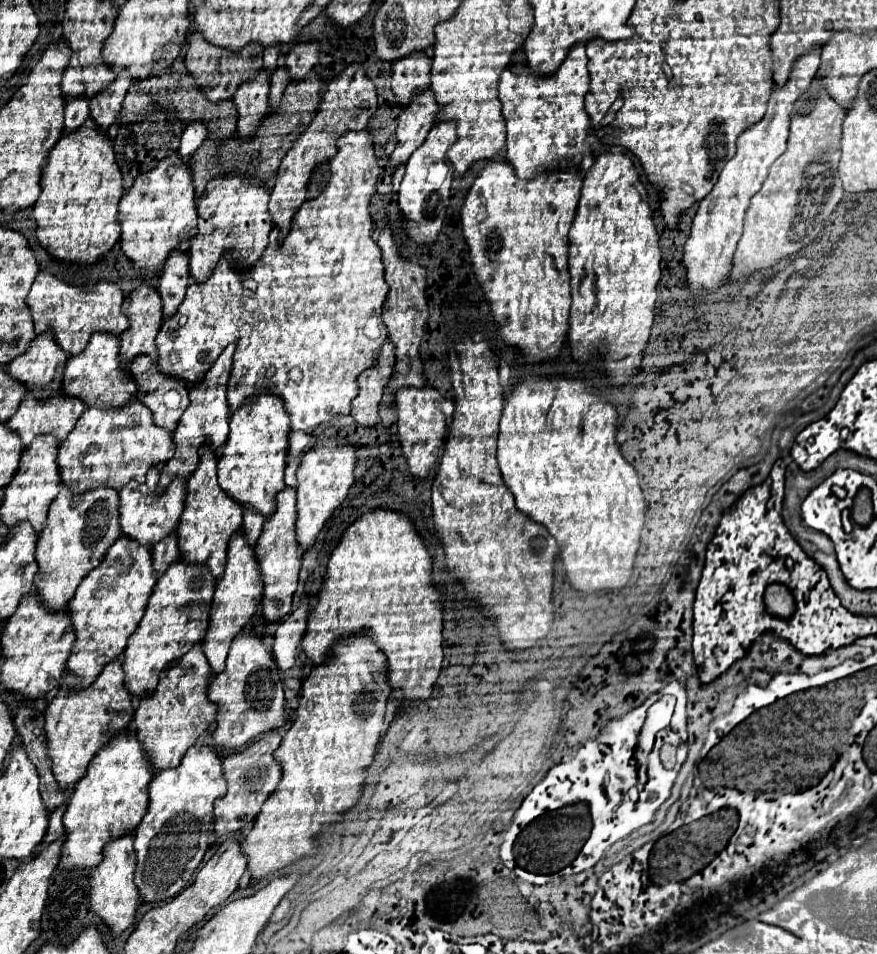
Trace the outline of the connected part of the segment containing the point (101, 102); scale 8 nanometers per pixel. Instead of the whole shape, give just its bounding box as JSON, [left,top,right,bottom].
[90,73,132,131]

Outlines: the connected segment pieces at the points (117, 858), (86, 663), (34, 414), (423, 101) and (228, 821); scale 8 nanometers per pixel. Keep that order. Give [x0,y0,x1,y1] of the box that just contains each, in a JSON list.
[[90,835,138,935],[66,535,158,685],[6,389,86,447],[390,87,438,167],[214,731,282,837]]

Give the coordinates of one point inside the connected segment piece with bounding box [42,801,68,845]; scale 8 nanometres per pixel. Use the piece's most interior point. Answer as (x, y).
(56, 828)

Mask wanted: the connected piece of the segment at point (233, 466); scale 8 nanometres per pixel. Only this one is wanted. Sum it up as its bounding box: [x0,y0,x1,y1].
[218,391,290,517]

